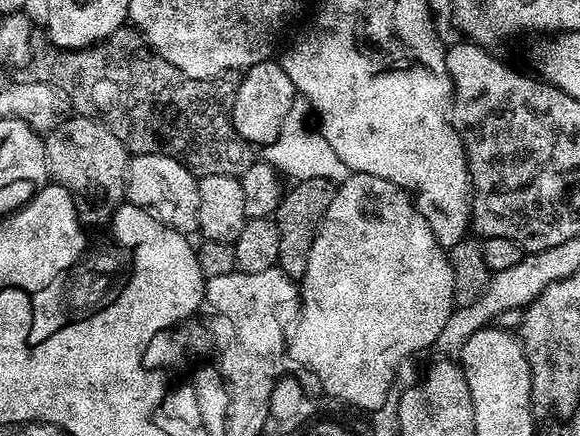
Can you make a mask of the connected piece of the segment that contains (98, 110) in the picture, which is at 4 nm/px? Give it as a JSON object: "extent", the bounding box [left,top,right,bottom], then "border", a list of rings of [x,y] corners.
{"extent":[29,25,253,177],"border":[[[124,25],[100,43],[95,43],[92,47],[80,47],[77,51],[64,51],[46,37],[32,38],[29,71],[35,74],[32,76],[38,82],[50,83],[56,92],[62,93],[66,102],[75,106],[76,116],[98,119],[105,124],[113,133],[113,137],[117,137],[117,141],[121,141],[121,145],[126,147],[131,155],[168,155],[189,168],[191,174],[196,177],[240,177],[253,162],[252,144],[237,134],[231,115],[225,115],[225,109],[217,109],[213,105],[209,109],[205,105],[205,97],[209,95],[223,97],[223,85],[230,85],[232,80],[227,77],[215,80],[190,79],[169,61],[162,59],[157,52],[152,51],[143,36],[130,26]]]}

